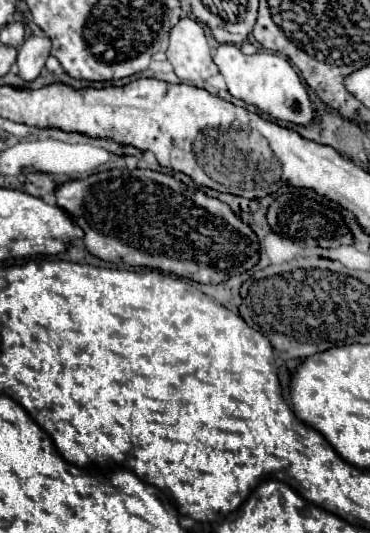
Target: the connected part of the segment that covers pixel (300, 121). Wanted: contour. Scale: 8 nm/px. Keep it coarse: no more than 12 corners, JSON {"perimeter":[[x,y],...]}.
{"perimeter":[[221,43],[213,61],[235,99],[309,125],[313,103],[283,55]]}

